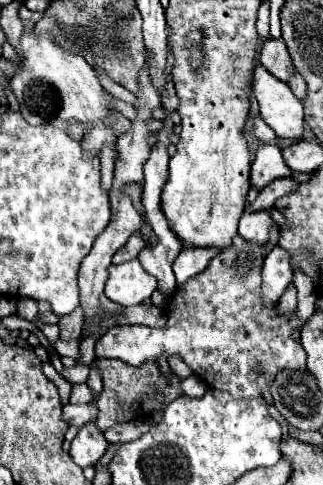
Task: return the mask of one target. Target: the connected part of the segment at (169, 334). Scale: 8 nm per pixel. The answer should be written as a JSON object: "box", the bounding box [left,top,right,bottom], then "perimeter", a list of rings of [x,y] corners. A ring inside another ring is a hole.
{"box":[96,236,306,398],"perimeter":[[[236,236],[236,242],[232,242],[224,254],[218,254],[202,274],[178,286],[172,300],[172,311],[162,328],[114,326],[96,342],[96,358],[118,358],[130,366],[142,366],[148,360],[156,362],[160,356],[180,356],[192,372],[212,388],[228,390],[234,398],[264,396],[278,370],[304,370],[306,354],[300,344],[298,316],[292,314],[292,318],[280,318],[276,308],[264,310],[264,306],[260,306],[262,254],[264,246],[248,246],[248,242]]]}

